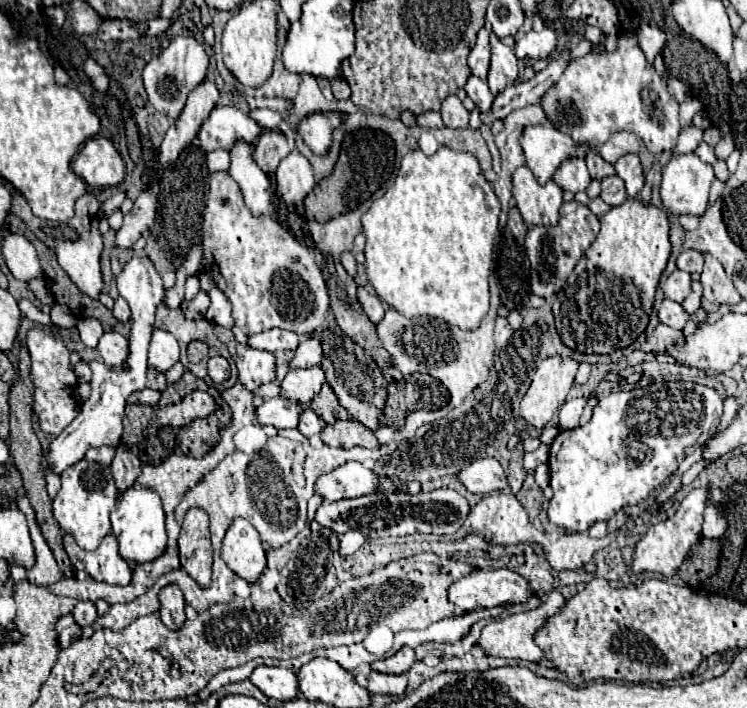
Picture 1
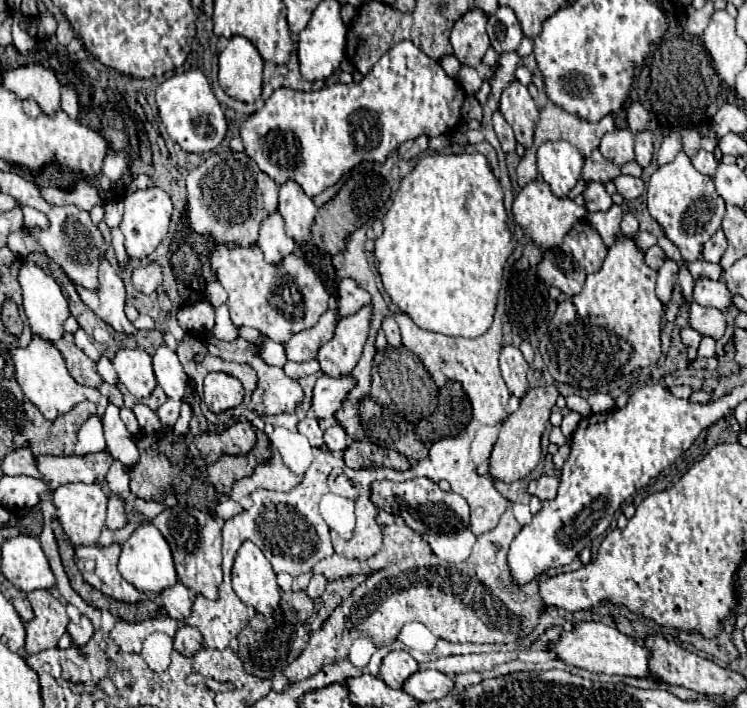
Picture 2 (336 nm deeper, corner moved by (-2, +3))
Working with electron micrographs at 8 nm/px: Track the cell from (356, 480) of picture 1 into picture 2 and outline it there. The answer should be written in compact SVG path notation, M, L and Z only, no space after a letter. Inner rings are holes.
M417 477L411 481L373 481L371 483L371 501L377 509L401 517L411 529L425 533L425 535L439 535L465 529L469 525L469 505L467 501L451 491L441 491L437 483L427 477Z

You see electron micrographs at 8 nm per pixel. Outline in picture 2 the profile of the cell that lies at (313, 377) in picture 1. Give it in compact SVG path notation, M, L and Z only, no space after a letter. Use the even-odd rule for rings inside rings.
M365 305L359 313L339 319L339 325L335 325L335 337L317 353L317 361L325 375L343 377L343 373L353 371L367 341L369 317L371 305Z

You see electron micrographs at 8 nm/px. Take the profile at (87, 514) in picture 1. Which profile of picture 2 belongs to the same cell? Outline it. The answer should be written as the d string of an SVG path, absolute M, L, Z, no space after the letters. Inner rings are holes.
M67 483L61 485L53 493L53 503L57 507L57 517L63 525L63 531L75 545L95 545L99 541L99 533L105 525L107 511L107 495L99 487L99 483Z

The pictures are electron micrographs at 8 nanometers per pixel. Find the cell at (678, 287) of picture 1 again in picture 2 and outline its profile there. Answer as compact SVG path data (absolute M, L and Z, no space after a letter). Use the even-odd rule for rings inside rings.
M697 279L693 285L693 299L703 307L715 307L725 311L731 305L731 295L723 281Z

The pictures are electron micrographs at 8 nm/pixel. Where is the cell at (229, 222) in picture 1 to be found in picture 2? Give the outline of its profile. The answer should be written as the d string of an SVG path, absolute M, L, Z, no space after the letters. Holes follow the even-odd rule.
M211 243L211 271L229 293L227 305L231 321L237 327L247 325L269 335L277 343L287 343L293 333L313 327L327 311L327 287L321 275L307 263L301 253L293 251L279 265L271 265L265 261L263 251L257 245L243 247L239 243Z

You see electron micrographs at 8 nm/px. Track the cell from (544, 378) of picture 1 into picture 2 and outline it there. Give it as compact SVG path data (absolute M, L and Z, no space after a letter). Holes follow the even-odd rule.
M555 383L553 385L545 385L545 387L529 389L525 393L525 397L521 399L519 409L515 413L511 413L501 423L499 439L497 439L497 443L493 447L491 467L489 467L489 473L495 479L511 483L511 481L527 477L537 467L539 457L541 457L541 443L539 441L541 441L541 435L543 435L543 431L547 427L547 421L549 421L549 415L551 415L551 407L555 405L557 397L559 397L559 387Z

